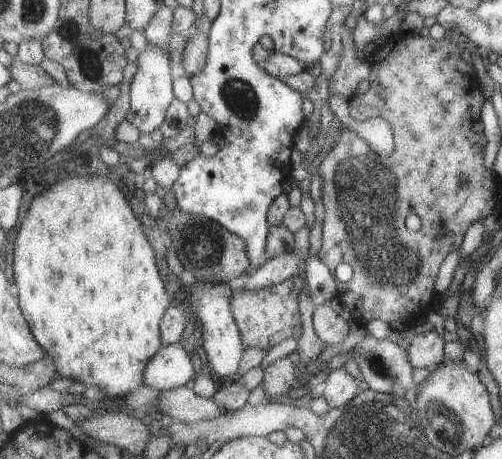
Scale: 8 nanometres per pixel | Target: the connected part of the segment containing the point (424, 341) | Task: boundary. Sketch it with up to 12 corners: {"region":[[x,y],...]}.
{"region":[[436,330],[418,334],[409,347],[416,369],[445,363],[446,341]]}

